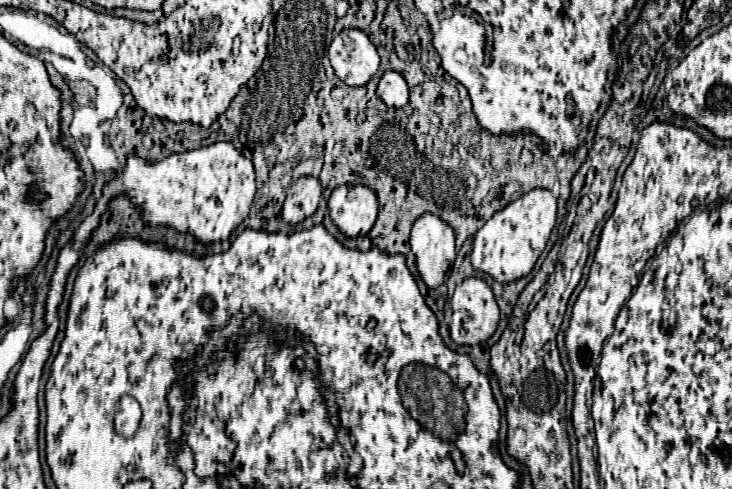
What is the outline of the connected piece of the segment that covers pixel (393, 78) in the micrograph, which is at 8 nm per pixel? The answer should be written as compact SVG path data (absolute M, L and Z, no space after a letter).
M389 70L381 76L379 86L377 86L377 94L389 108L401 108L409 102L407 82L399 72L393 72L393 70Z

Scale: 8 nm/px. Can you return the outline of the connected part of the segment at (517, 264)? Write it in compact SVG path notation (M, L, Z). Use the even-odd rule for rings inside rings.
M531 190L523 198L511 202L507 208L493 214L491 220L475 234L471 264L475 270L487 272L495 280L519 280L527 276L555 226L557 198L549 190Z

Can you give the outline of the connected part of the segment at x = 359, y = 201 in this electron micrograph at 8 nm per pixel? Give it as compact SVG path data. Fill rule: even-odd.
M337 186L329 198L329 216L347 238L367 236L377 218L377 198L367 186Z

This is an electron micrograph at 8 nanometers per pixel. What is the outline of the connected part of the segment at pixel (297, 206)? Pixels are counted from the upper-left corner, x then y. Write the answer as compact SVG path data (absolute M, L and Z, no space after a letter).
M313 176L299 178L295 184L287 188L287 198L283 202L281 218L293 226L303 222L305 218L315 214L321 196L323 196L323 188L317 178Z

